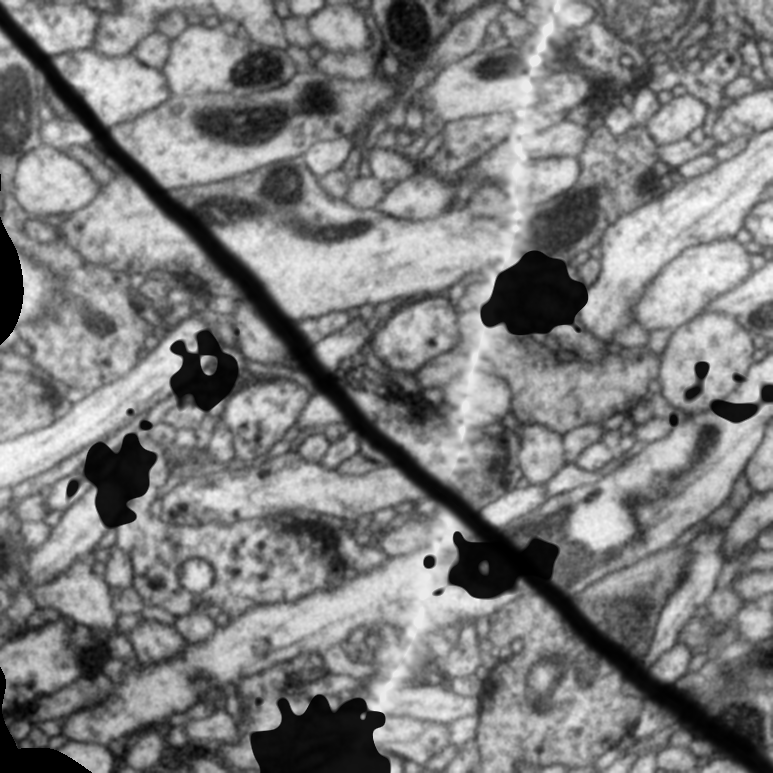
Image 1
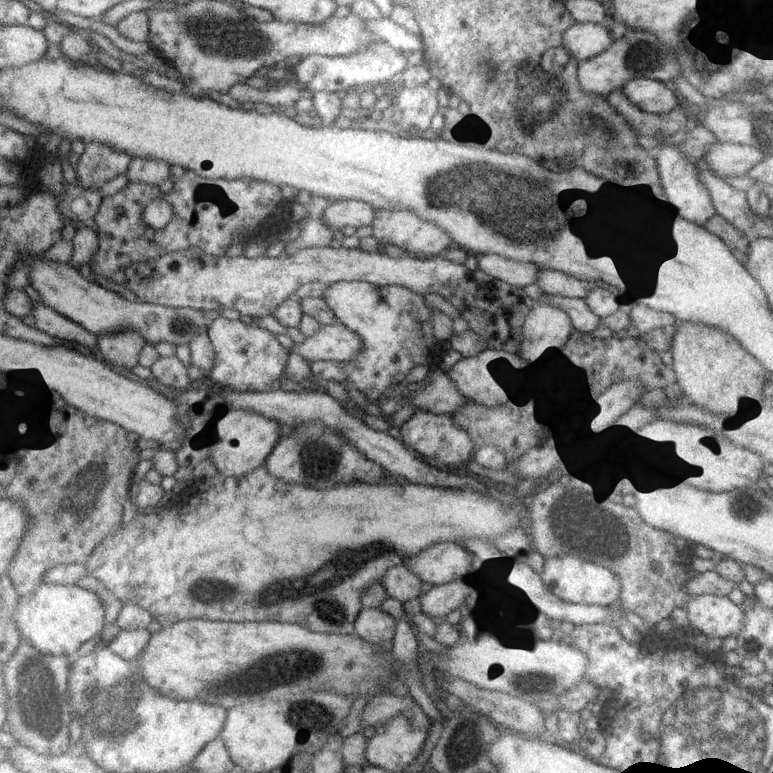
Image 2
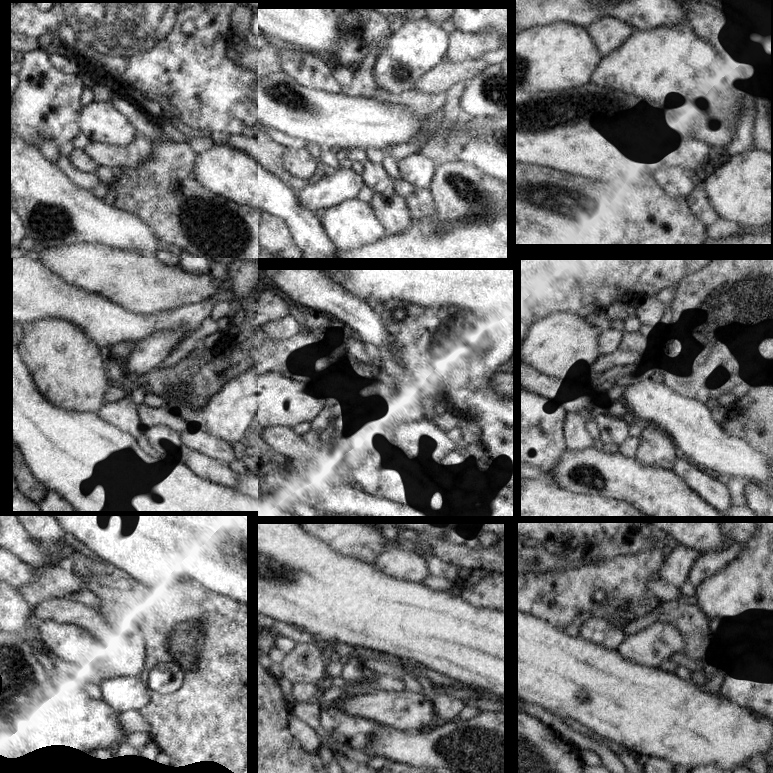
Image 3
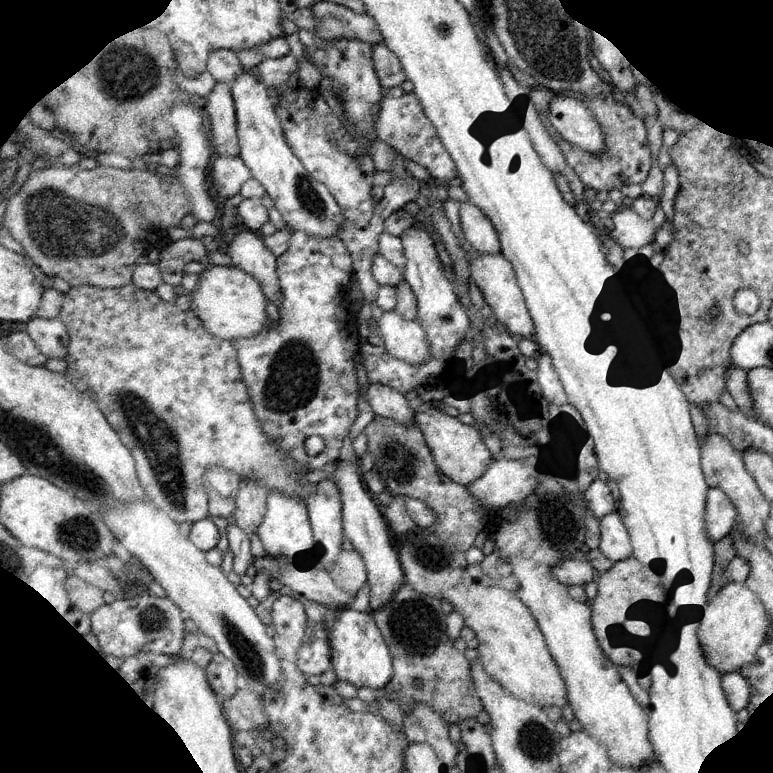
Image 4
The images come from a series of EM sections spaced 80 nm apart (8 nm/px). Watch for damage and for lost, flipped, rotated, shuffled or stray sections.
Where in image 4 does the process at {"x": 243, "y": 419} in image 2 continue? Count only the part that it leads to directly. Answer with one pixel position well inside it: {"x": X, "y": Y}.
{"x": 227, "y": 300}

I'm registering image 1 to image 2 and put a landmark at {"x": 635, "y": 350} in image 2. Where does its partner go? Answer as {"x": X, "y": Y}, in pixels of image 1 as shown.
{"x": 627, "y": 401}

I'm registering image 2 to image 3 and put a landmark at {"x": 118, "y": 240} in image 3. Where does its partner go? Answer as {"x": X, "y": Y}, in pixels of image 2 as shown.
{"x": 679, "y": 498}

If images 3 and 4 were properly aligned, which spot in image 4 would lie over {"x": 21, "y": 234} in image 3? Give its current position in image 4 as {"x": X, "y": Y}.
{"x": 564, "y": 748}

